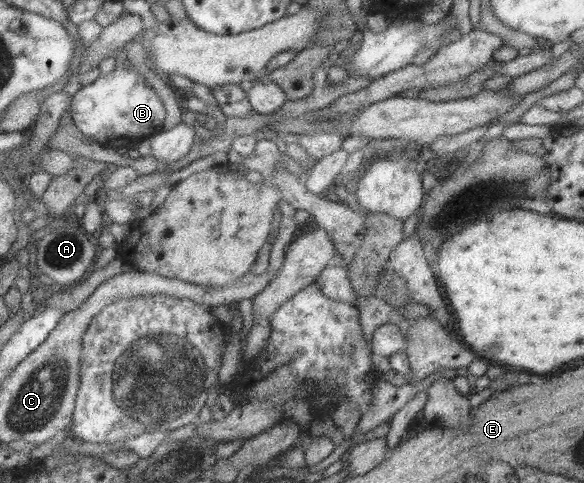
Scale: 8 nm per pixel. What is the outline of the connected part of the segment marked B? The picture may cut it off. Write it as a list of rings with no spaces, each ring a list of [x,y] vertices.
[[[129,61],[116,63],[109,73],[99,74],[95,81],[81,86],[71,96],[68,109],[75,127],[85,137],[114,149],[134,147],[152,136],[162,127],[166,116],[161,99]]]

